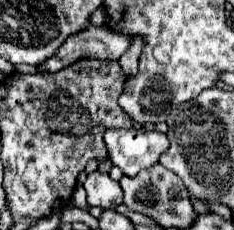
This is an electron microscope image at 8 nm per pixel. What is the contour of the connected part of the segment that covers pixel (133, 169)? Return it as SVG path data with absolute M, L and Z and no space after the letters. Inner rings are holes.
M111 129L105 133L105 143L109 149L109 159L125 175L133 177L155 163L169 149L169 139L165 133L135 129Z

